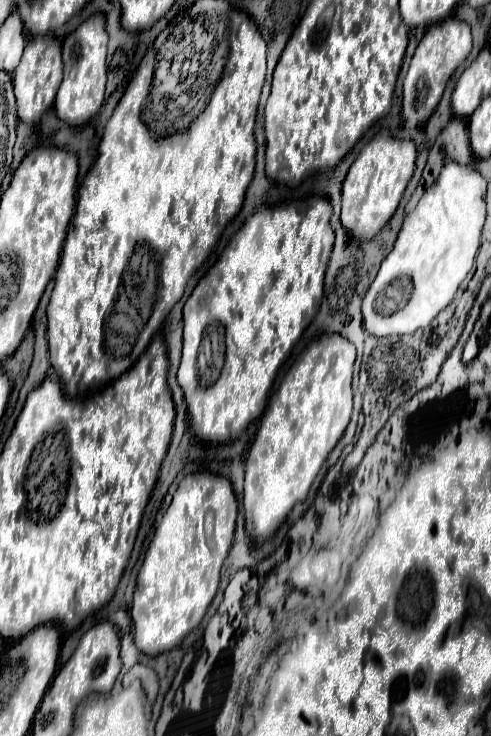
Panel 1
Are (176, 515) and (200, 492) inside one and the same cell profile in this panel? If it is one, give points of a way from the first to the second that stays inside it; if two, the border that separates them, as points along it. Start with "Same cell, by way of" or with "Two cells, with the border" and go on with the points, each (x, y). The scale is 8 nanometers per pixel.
Same cell, by way of (180, 503)

